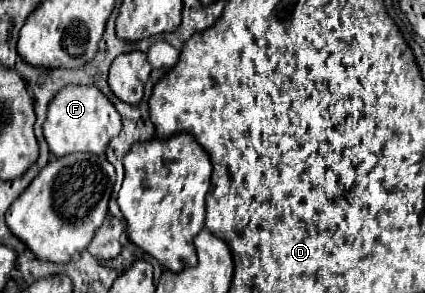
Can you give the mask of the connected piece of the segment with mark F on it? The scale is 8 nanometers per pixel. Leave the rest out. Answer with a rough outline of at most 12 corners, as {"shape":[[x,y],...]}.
{"shape":[[93,85],[49,103],[43,133],[55,157],[105,153],[121,115]]}

